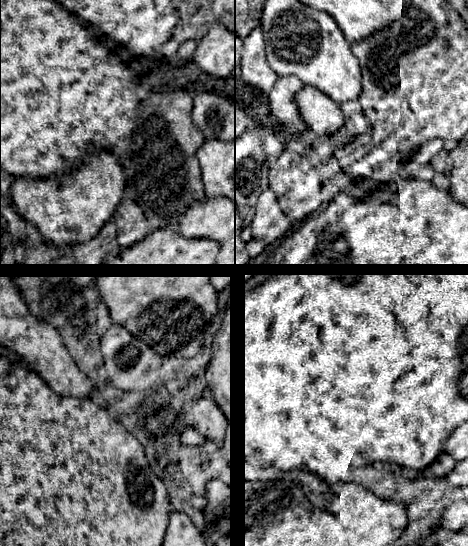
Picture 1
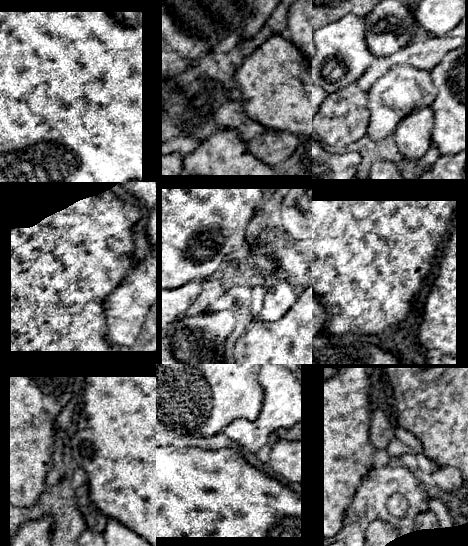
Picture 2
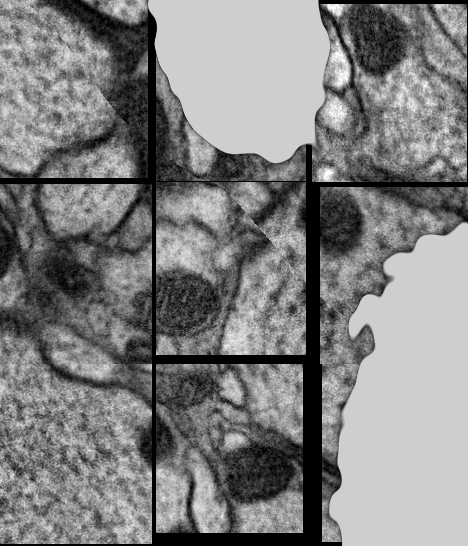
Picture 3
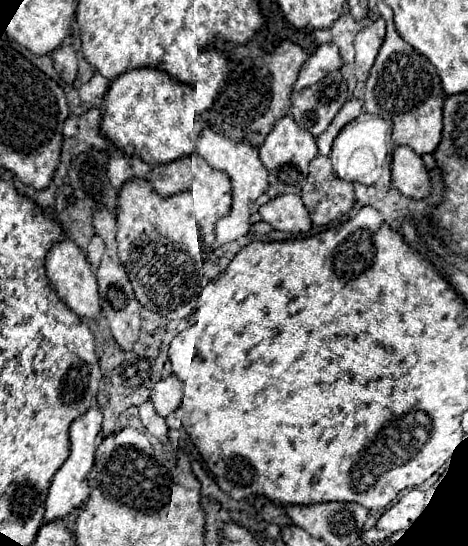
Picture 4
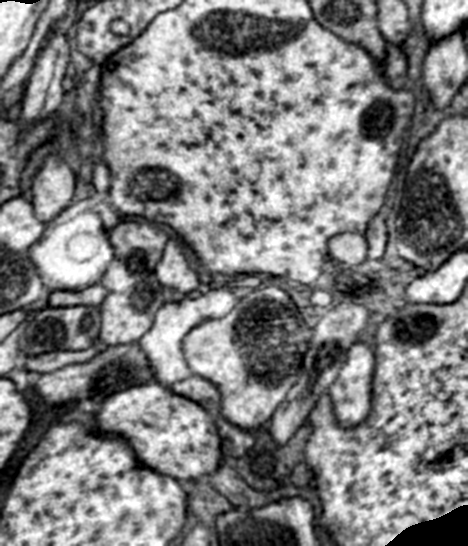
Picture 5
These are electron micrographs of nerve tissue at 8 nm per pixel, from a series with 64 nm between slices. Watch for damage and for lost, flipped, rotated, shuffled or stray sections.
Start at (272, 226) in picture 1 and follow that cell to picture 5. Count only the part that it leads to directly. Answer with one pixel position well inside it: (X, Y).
(173, 269)

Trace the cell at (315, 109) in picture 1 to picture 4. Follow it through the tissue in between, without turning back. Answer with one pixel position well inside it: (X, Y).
(409, 174)

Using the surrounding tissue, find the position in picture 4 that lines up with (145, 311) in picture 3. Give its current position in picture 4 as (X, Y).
(141, 263)

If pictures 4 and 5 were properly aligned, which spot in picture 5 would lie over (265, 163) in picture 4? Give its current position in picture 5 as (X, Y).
(149, 319)

